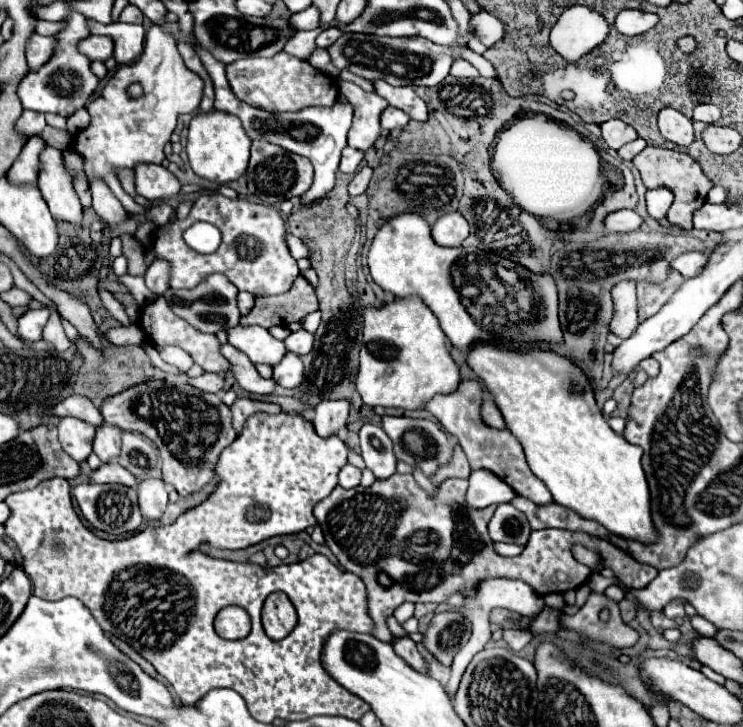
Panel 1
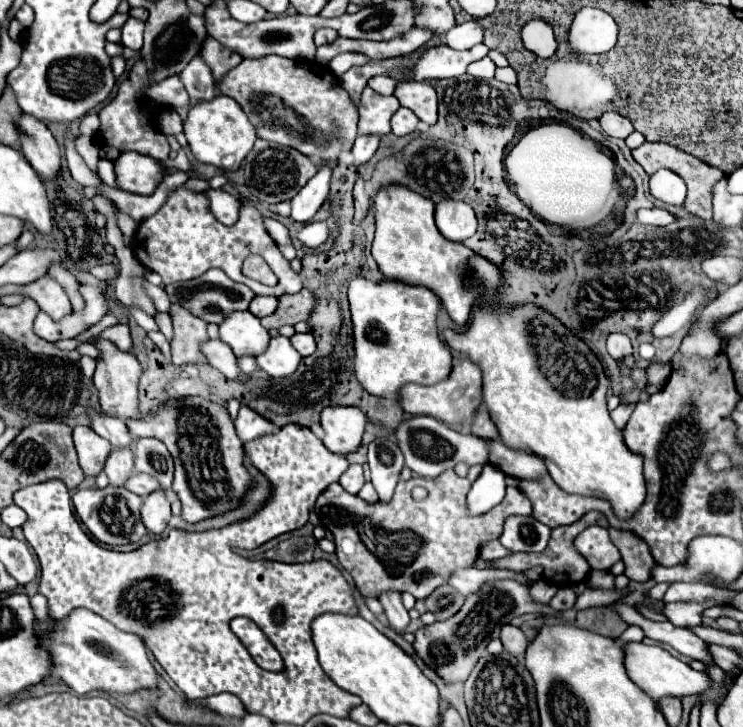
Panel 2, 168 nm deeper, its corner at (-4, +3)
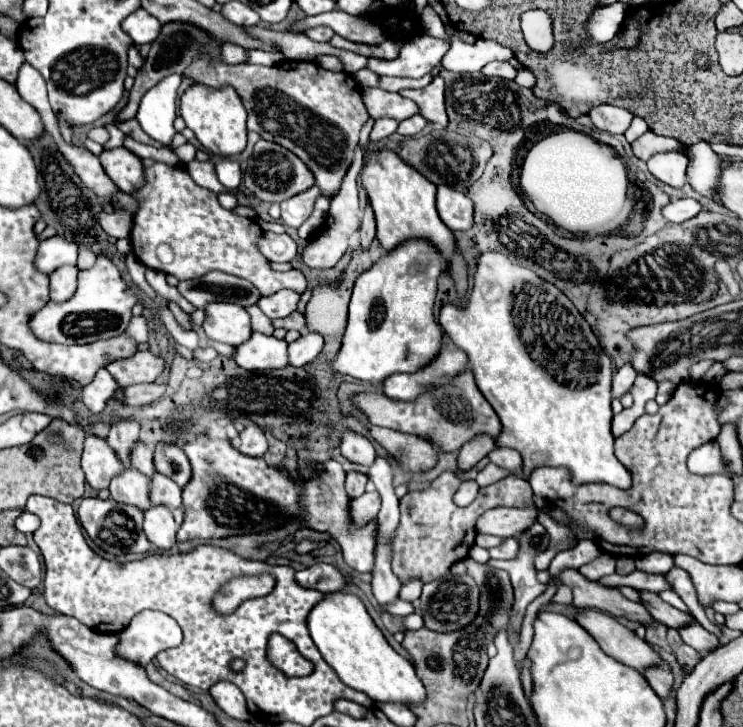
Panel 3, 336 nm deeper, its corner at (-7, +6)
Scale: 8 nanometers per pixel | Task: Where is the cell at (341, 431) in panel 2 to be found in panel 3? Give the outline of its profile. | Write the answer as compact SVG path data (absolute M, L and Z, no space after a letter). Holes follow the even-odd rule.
M346 433L342 437L340 451L342 451L342 455L348 461L358 463L358 465L364 465L364 467L370 467L374 463L374 457L376 457L374 445L366 437L356 435L356 433Z

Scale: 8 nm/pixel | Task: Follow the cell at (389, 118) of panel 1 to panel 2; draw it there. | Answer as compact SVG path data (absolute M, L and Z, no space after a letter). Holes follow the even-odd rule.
M399 108L393 118L391 118L391 128L395 136L407 136L411 132L415 132L419 118L409 110L409 108Z

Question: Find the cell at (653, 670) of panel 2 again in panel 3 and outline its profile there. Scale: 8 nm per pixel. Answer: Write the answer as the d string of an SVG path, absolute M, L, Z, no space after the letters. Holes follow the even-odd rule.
M584 609L578 611L574 619L592 635L592 639L602 647L602 651L616 661L638 671L662 665L660 655L656 655L644 639L636 637L634 631L620 625L612 615L598 609Z

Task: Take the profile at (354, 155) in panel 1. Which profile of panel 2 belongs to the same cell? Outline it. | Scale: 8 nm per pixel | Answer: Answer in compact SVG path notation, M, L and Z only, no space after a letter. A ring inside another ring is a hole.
M357 136L351 148L353 164L355 166L367 164L373 158L373 154L377 152L377 146L379 146L379 136Z

